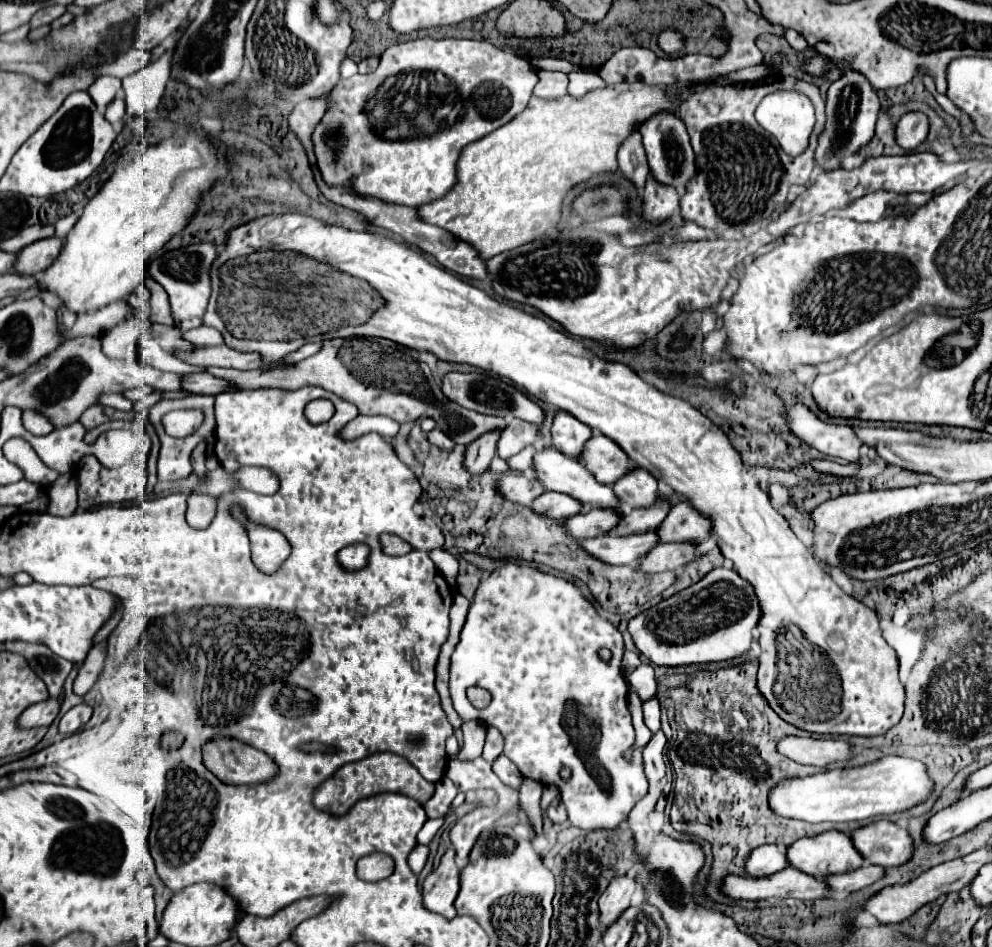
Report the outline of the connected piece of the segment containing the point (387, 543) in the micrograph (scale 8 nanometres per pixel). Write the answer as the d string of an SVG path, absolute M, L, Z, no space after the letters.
M383 533L383 535L379 537L379 541L381 541L381 549L383 549L385 555L395 555L395 557L399 557L399 555L405 555L405 553L411 551L411 545L409 545L407 541L403 541L401 537L391 535L391 533Z

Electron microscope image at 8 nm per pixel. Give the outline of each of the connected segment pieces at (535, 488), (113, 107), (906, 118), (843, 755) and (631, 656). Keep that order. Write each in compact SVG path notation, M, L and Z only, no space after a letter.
M505 473L499 479L499 491L515 503L529 505L533 499L543 495L543 485L535 477L527 477L523 473Z
M119 93L107 107L105 111L105 119L111 123L111 125L119 125L123 123L123 115L125 115L125 99L123 99L123 93Z
M907 113L897 123L895 139L897 139L901 149L913 151L925 141L927 131L929 131L929 123L927 123L927 115L925 113Z
M783 737L777 741L777 751L797 763L827 767L829 763L849 759L849 745L841 739L815 739L815 737Z
M625 651L625 655L623 655L623 671L625 671L625 675L633 673L635 667L637 667L639 663L641 663L641 659L639 659L637 653L633 653L633 651Z

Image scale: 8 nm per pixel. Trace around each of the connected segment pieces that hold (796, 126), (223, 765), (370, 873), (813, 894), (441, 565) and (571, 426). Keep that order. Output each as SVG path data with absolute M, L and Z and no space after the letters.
M779 91L779 93L767 95L759 103L755 111L755 119L765 131L769 131L779 141L779 145L787 151L787 155L799 155L805 151L809 135L815 125L815 113L813 113L811 101L805 95L795 91Z
M211 739L201 747L203 765L223 783L263 783L277 773L275 763L255 747L237 739Z
M371 853L357 863L357 875L363 881L381 881L393 873L393 859L383 853Z
M787 867L769 877L725 877L723 891L735 899L763 901L769 897L793 897L801 901L827 899L831 889L825 881L819 881L795 867Z
M433 549L431 551L431 559L433 559L435 567L441 571L441 575L445 575L445 579L449 581L449 585L453 585L453 577L457 577L457 571L459 571L457 557L453 557L445 549Z
M559 409L553 417L551 435L553 435L553 445L559 451L571 457L577 457L583 443L591 437L591 429L585 423L581 423L579 419L575 419L571 413Z

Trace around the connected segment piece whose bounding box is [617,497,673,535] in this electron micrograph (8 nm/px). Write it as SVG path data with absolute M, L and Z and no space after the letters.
M659 497L657 503L649 505L649 507L641 507L641 509L633 509L633 513L625 515L621 525L617 527L617 535L629 535L629 533L643 533L649 529L659 527L659 523L663 523L663 519L669 515L669 509L673 505Z

